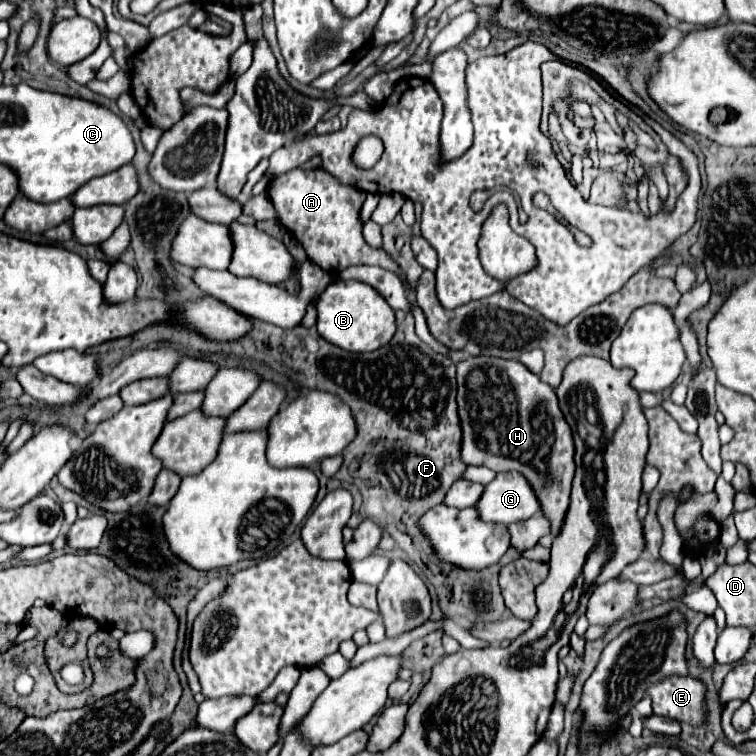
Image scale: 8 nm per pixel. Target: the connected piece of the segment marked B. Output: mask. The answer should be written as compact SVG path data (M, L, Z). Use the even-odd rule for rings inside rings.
M335 280L323 290L317 300L317 330L327 342L347 352L371 352L385 346L393 338L395 312L369 284L355 280Z

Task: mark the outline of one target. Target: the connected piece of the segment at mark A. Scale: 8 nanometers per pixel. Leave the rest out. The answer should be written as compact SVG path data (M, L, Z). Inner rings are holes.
M323 168L317 170L291 170L289 174L281 174L271 180L269 198L277 210L279 222L301 242L307 258L323 270L345 270L355 264L381 266L385 270L393 270L399 276L401 268L389 258L385 250L371 248L361 236L359 212L365 202L365 192L341 184L337 178L327 174Z

